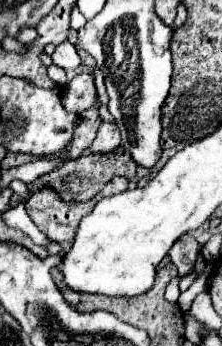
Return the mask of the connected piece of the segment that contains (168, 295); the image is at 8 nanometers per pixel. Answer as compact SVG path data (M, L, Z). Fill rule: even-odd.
M177 275L171 280L165 290L165 299L171 304L177 303L178 297L181 293L179 289L180 280L181 278Z

